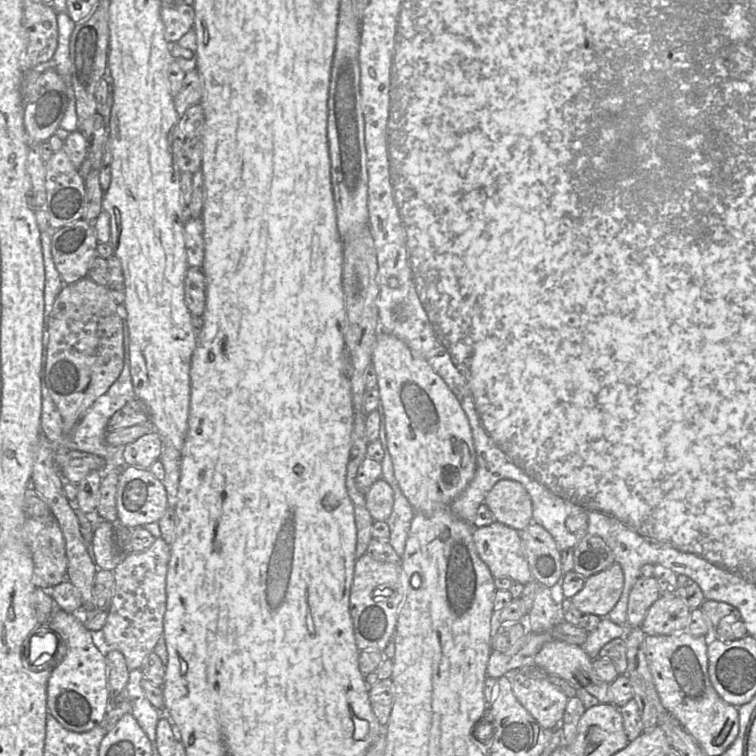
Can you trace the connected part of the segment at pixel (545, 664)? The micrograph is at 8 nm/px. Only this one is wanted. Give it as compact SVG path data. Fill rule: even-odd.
M551 640L537 653L534 665L567 680L575 689L587 691L600 703L610 703L609 683L598 678L592 659L581 646Z

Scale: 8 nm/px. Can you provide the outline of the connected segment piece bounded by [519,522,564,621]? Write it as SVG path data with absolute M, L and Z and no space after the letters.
M531 523L520 538L525 558L534 580L524 585L520 596L523 621L531 610L534 597L540 586L552 587L559 582L564 573L561 566L561 552L551 534L537 523Z

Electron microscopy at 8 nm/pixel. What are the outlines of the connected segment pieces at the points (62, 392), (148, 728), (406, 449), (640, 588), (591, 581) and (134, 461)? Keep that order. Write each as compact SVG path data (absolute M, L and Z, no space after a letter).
M85 277L72 284L64 283L48 315L46 331L49 341L41 372L42 384L61 414L63 432L68 434L93 400L121 375L125 361L123 320L106 285Z
M140 669L131 670L124 697L131 704L131 712L138 721L140 727L151 741L152 747L156 747L156 728L158 721L164 713L156 709L147 698L141 681L144 675Z
M379 331L373 349L372 365L380 396L380 421L385 424L387 449L395 479L416 511L433 512L449 507L467 488L476 472L476 452L468 418L455 394L431 364L397 337Z
M639 577L629 592L627 602L628 627L640 627L651 605L660 597L653 577Z
M614 563L586 578L583 588L570 600L582 614L593 614L602 618L617 604L623 587L623 570L619 564Z
M150 432L129 443L122 448L125 465L148 469L159 459L164 443L157 432Z

